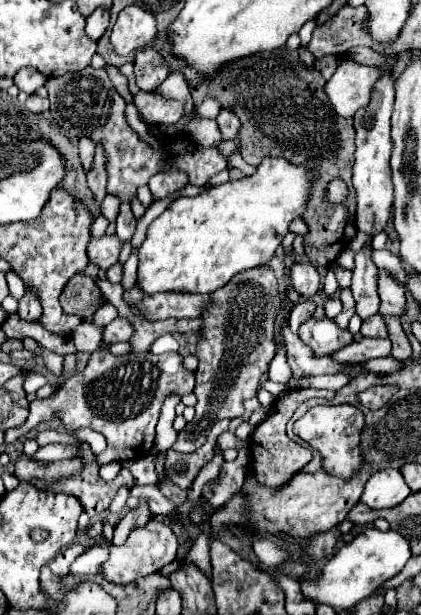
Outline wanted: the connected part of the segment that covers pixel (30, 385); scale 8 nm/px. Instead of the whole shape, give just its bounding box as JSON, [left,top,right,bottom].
[23,372,46,394]

